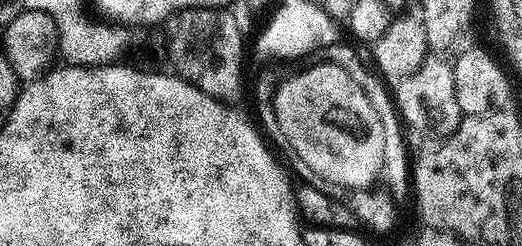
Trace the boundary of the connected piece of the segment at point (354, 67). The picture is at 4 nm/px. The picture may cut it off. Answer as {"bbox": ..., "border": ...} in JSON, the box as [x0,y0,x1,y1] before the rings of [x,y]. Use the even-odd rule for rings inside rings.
{"bbox":[323,40,411,204],"border":[[[340,40],[334,44],[324,47],[323,54],[328,61],[333,61],[337,66],[343,68],[351,76],[359,88],[363,88],[364,95],[370,100],[371,106],[379,115],[380,124],[383,126],[384,136],[384,164],[382,166],[381,182],[386,190],[391,193],[395,202],[403,204],[411,196],[411,157],[407,154],[407,146],[401,134],[402,121],[396,108],[396,103],[384,86],[386,83],[375,73],[367,64],[361,60],[356,50],[345,44],[346,41]]]}

